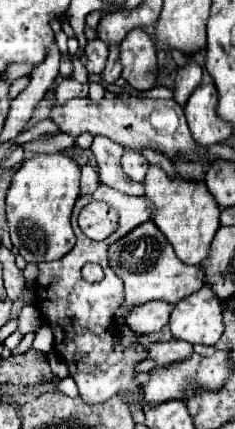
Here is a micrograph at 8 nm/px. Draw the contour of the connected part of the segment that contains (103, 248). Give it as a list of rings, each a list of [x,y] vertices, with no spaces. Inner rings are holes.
[[[101,183],[101,187],[93,195],[83,195],[77,199],[71,225],[77,235],[75,247],[63,257],[53,263],[41,263],[39,277],[37,277],[37,307],[41,311],[41,317],[51,325],[55,335],[55,351],[63,357],[63,361],[69,367],[71,377],[75,379],[79,387],[81,399],[89,404],[98,404],[116,395],[119,389],[129,389],[133,393],[139,393],[141,387],[133,383],[135,369],[133,365],[141,359],[145,359],[143,345],[149,345],[145,337],[139,337],[137,347],[123,349],[117,341],[117,331],[111,327],[111,319],[115,309],[121,305],[123,299],[123,283],[113,273],[107,261],[107,247],[121,235],[129,233],[133,227],[149,221],[149,201],[143,197],[125,195],[121,191],[115,191]],[[87,201],[107,201],[117,203],[117,215],[119,215],[119,227],[103,241],[93,241],[85,237],[77,225],[77,217],[81,209],[87,205]],[[85,263],[99,263],[105,269],[105,279],[101,283],[87,283],[81,277],[81,267]]]

